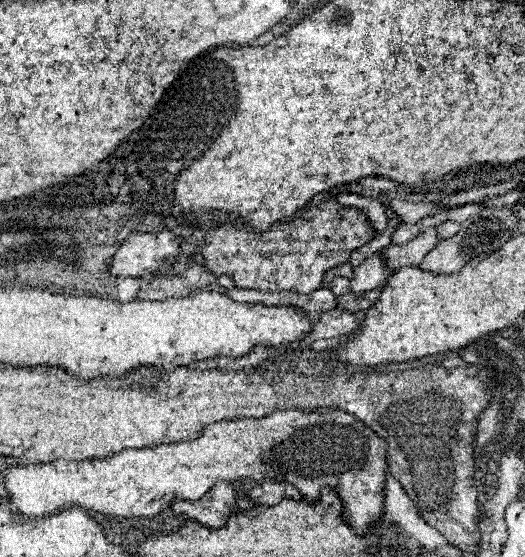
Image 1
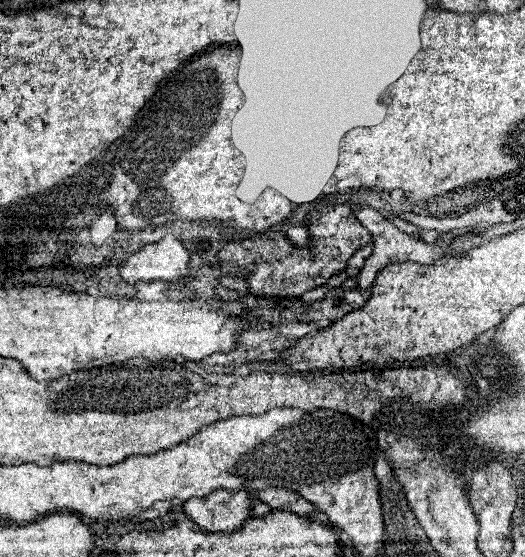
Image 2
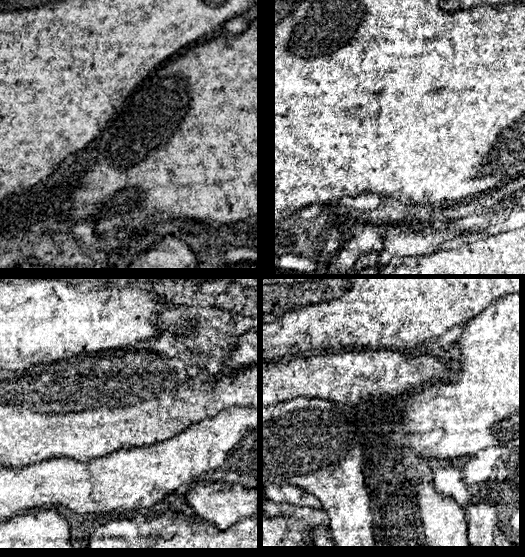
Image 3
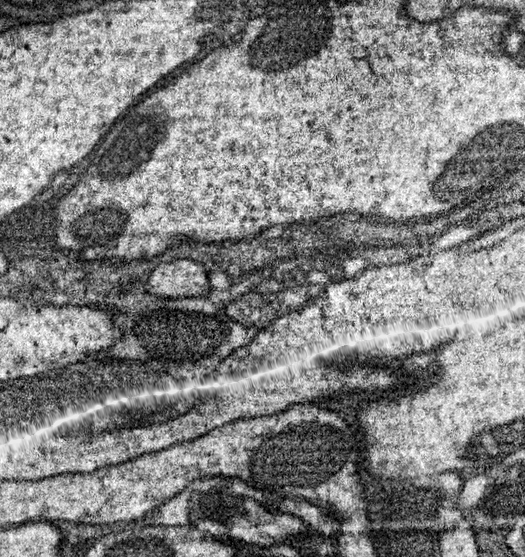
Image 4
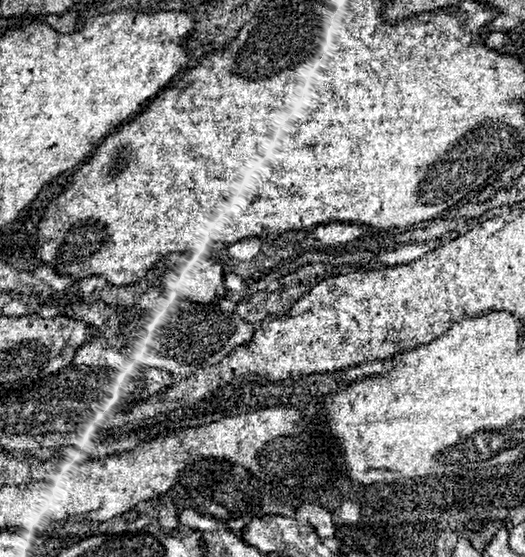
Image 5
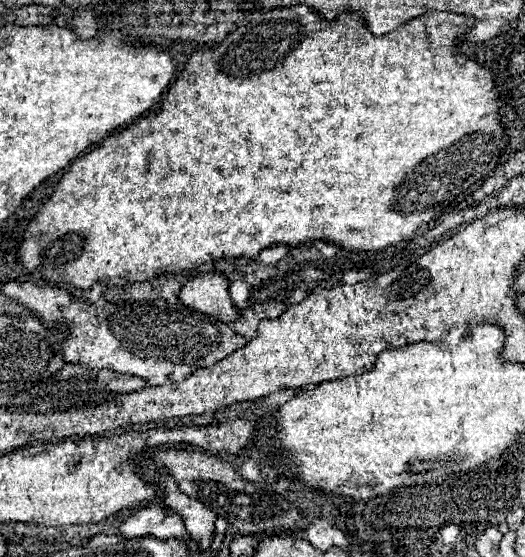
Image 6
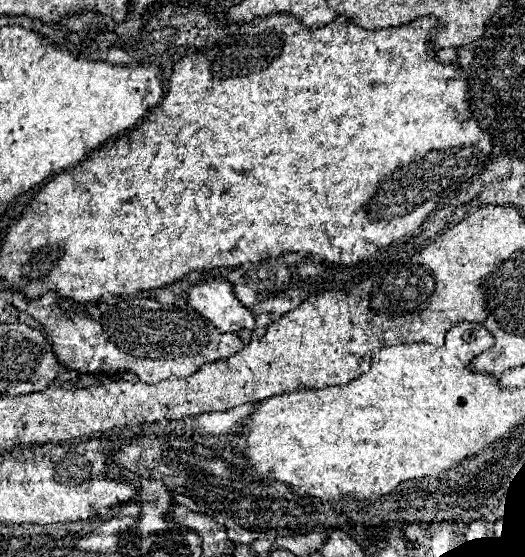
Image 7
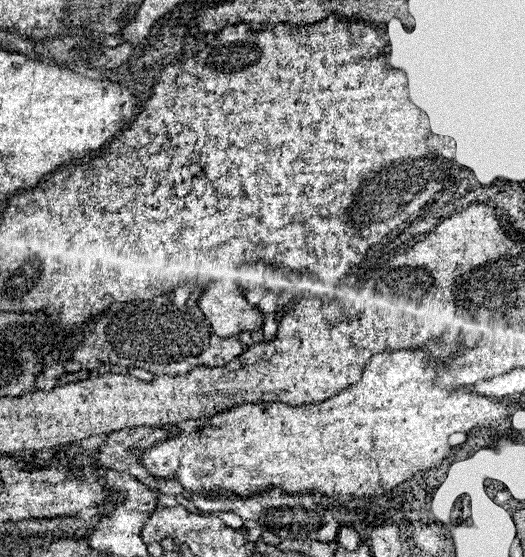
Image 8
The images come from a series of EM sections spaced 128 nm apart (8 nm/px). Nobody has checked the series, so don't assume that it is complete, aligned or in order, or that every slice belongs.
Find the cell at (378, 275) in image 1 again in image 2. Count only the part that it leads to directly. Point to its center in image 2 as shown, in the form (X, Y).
(391, 246)

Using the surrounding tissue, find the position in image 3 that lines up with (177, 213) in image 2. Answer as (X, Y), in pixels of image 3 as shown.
(171, 202)

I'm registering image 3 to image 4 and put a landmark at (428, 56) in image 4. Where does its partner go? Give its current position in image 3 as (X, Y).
(444, 50)

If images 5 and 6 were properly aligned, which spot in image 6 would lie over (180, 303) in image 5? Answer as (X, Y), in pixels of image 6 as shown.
(180, 309)

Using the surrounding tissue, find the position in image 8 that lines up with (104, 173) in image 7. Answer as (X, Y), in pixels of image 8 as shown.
(100, 173)

